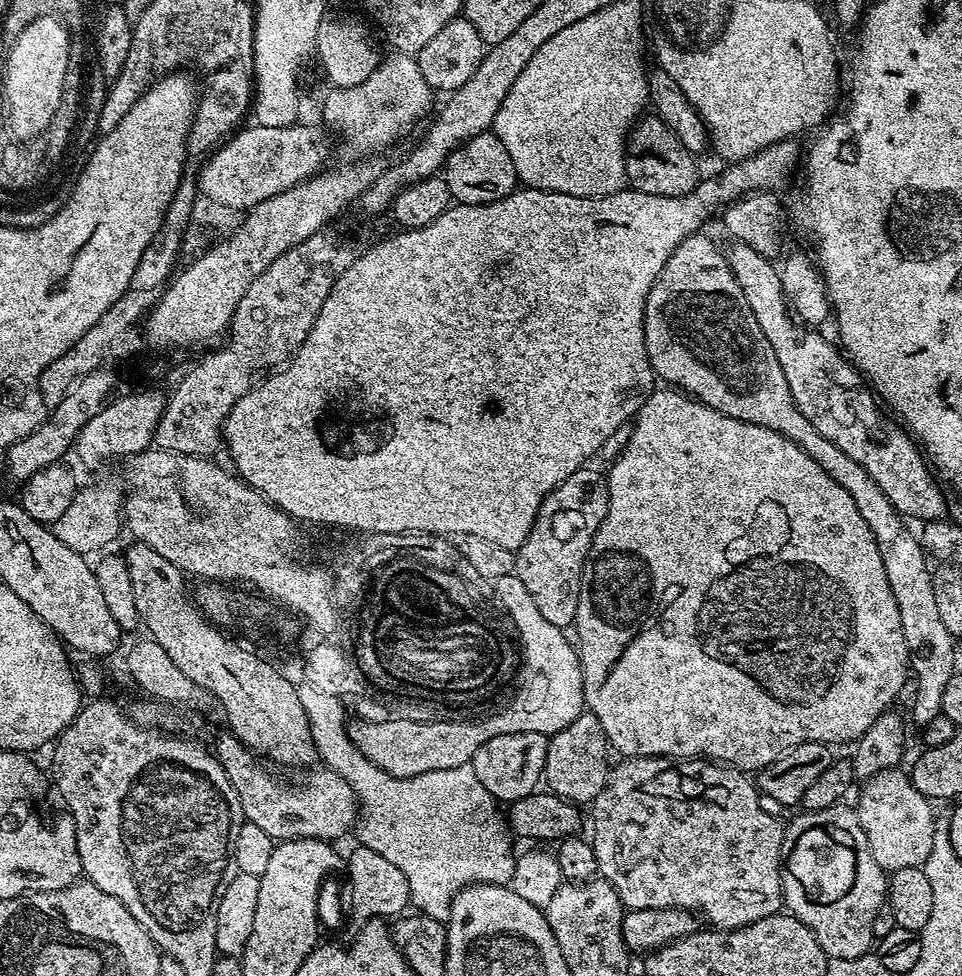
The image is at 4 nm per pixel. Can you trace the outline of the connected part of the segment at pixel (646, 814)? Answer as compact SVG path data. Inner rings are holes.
M633 756L631 758L624 758L619 761L621 764L611 769L608 773L608 780L605 783L604 789L596 797L595 800L590 804L592 809L592 820L590 816L590 828L592 824L592 836L590 835L590 843L594 850L594 858L596 859L596 870L597 873L603 879L610 882L610 886L614 886L614 890L618 894L621 904L624 905L625 909L628 910L662 910L663 908L685 908L691 912L699 914L705 921L708 920L713 929L716 930L727 930L730 928L741 928L747 924L753 924L758 922L762 918L767 916L777 915L782 908L782 897L784 895L784 887L782 886L782 878L780 877L780 869L782 867L782 842L784 841L784 830L785 825L781 823L779 819L770 814L766 814L766 810L762 810L760 805L761 793L758 791L755 783L741 769L734 768L731 766L725 766L719 762L713 762L707 758L672 758L667 757L650 757L650 756Z

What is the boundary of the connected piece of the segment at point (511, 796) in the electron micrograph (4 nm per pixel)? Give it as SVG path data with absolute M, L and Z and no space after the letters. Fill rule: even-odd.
M542 733L503 734L491 738L485 745L479 746L471 760L478 782L486 786L488 795L497 802L511 802L526 798L541 787L544 767L546 766L549 737Z

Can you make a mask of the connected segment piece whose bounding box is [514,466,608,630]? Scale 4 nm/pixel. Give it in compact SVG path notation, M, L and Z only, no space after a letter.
M579 468L566 478L542 502L526 542L515 553L515 576L530 590L535 606L543 618L554 626L568 630L575 625L578 590L592 545L602 518L608 509L608 481L592 469Z

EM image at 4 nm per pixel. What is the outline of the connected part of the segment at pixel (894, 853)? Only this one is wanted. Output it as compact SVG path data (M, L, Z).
M899 767L887 768L863 781L860 801L854 804L868 839L869 857L888 874L923 866L930 854L930 846L934 846L938 827L938 821L932 817L933 801L918 794L911 775L900 771Z

